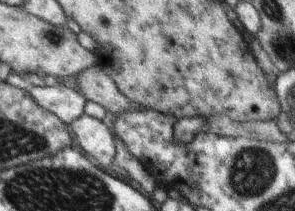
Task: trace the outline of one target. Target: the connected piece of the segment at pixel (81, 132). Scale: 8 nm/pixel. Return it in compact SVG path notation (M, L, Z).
M85 114L74 120L70 125L71 132L79 148L87 156L95 159L99 166L109 168L115 164L115 142L111 130L103 121L91 118Z

